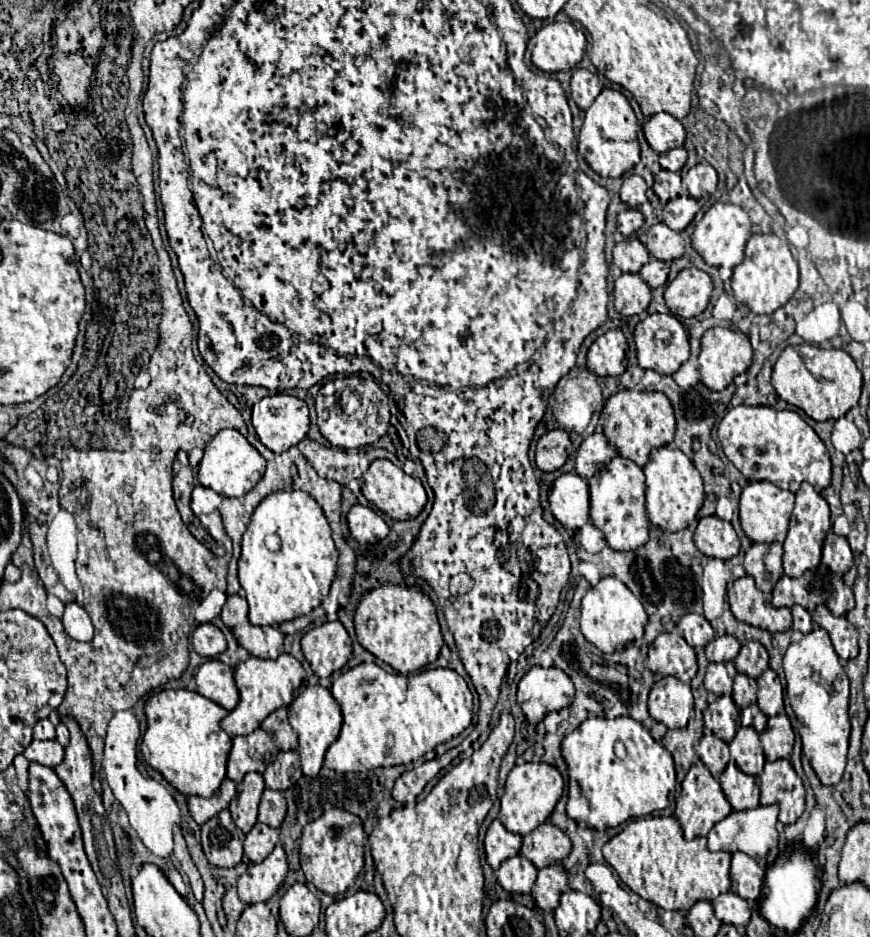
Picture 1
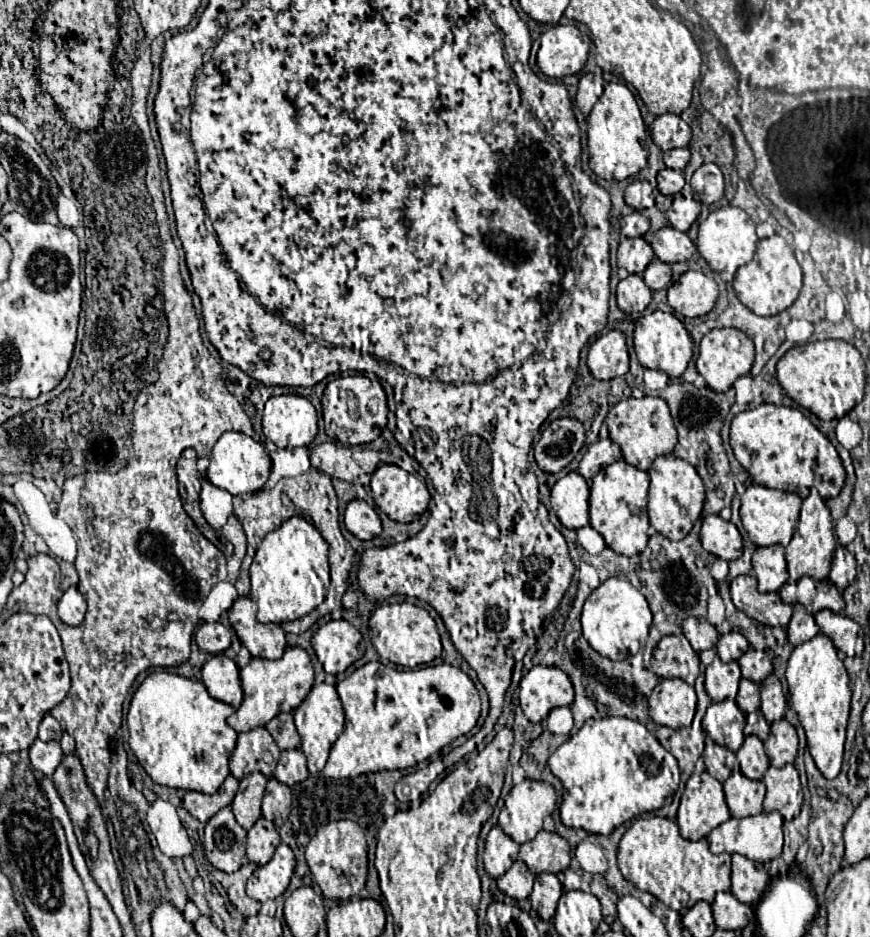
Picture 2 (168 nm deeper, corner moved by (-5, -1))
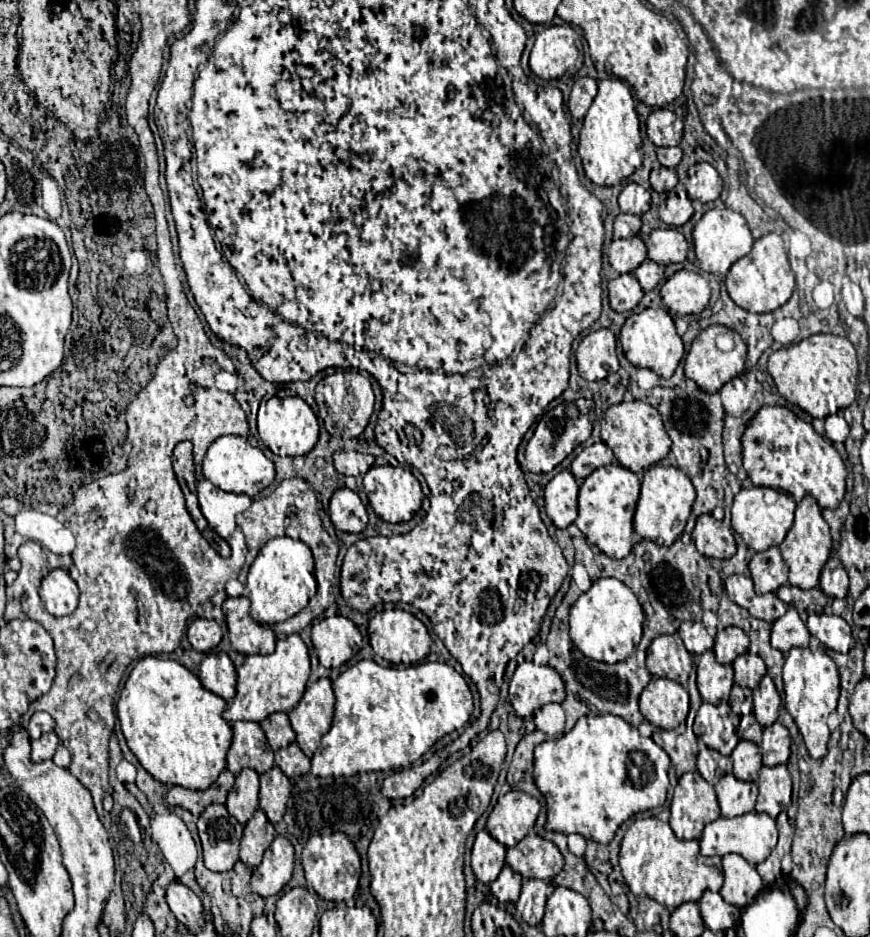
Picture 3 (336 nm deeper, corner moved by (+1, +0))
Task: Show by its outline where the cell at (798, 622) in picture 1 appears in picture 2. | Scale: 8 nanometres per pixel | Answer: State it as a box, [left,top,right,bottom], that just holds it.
[787,604,819,646]

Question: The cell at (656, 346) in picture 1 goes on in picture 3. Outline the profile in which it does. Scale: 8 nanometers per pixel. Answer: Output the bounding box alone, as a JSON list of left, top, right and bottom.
[621,309,685,379]

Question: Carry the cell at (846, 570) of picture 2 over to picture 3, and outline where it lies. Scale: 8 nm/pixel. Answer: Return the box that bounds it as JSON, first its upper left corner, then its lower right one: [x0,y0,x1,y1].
[819,557,849,597]

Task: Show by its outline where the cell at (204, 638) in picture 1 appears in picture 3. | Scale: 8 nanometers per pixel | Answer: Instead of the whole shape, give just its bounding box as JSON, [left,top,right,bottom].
[187,617,223,653]

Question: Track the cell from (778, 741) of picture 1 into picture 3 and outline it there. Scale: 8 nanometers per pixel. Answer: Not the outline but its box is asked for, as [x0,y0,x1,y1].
[761,721,791,767]

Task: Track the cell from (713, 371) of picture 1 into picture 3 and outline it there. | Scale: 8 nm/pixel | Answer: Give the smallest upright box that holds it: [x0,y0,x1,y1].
[685,325,747,393]

